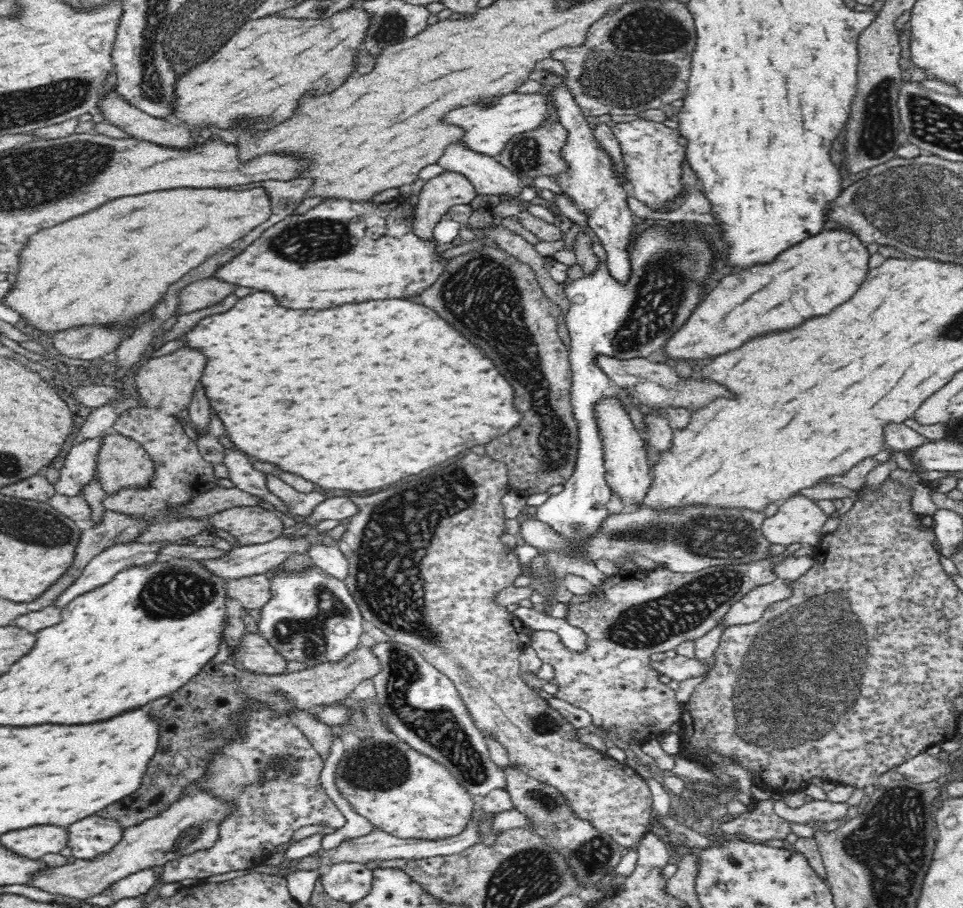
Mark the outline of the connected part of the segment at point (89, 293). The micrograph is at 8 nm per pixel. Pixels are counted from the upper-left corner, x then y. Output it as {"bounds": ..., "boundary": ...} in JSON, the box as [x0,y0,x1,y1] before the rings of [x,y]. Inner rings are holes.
{"bounds":[2,188,272,334],"boundary":[[[176,188],[176,190],[158,190],[154,194],[140,194],[140,196],[126,196],[126,198],[116,198],[108,204],[102,204],[100,208],[96,208],[90,214],[82,214],[78,218],[66,220],[58,226],[52,228],[41,229],[40,232],[32,234],[28,238],[28,242],[19,255],[19,267],[16,272],[17,278],[12,280],[11,288],[2,299],[2,304],[7,308],[16,310],[20,318],[26,318],[30,326],[34,327],[43,334],[58,333],[68,328],[76,328],[78,326],[107,326],[107,328],[132,328],[133,320],[142,313],[150,312],[151,308],[159,302],[166,294],[168,287],[178,282],[192,268],[200,266],[202,262],[206,262],[210,256],[218,254],[222,248],[230,246],[232,242],[244,238],[252,228],[260,226],[268,221],[272,215],[270,204],[270,196],[264,188],[250,188],[250,190],[230,190],[230,188]]]}

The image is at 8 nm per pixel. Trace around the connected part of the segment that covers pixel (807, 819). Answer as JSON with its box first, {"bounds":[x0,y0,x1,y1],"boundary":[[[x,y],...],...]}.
{"bounds":[774,798,850,824],"boundary":[[[782,798],[774,802],[774,812],[788,821],[798,824],[812,824],[817,820],[822,822],[830,820],[843,820],[850,807],[849,802],[832,802],[826,800],[810,799],[799,808],[790,808]]]}

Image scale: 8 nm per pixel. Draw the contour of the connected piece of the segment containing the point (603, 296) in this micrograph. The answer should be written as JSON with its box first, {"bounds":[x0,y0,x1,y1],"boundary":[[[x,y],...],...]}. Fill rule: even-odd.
{"bounds":[531,222,716,604],"boundary":[[[680,222],[678,228],[657,226],[654,223],[644,226],[646,230],[632,242],[634,248],[629,253],[630,278],[626,284],[620,284],[612,278],[610,271],[606,269],[608,253],[596,240],[591,244],[591,249],[599,259],[598,270],[563,288],[570,301],[565,323],[570,332],[570,345],[567,346],[572,371],[570,402],[578,425],[578,456],[574,472],[565,482],[562,491],[550,495],[546,502],[536,507],[536,518],[550,525],[554,532],[560,533],[571,549],[538,549],[538,555],[531,562],[541,576],[542,584],[549,594],[547,600],[551,600],[552,604],[556,602],[554,592],[566,589],[565,578],[570,574],[584,577],[596,587],[606,581],[605,574],[598,570],[595,563],[589,562],[581,549],[576,549],[583,548],[585,540],[600,530],[601,524],[609,515],[606,504],[612,496],[605,479],[604,449],[598,433],[594,404],[613,386],[598,367],[596,358],[600,354],[618,360],[650,356],[664,346],[676,330],[684,326],[684,322],[690,318],[690,312],[698,306],[704,294],[704,280],[708,280],[708,272],[716,258],[712,244],[704,236],[696,234],[696,230],[703,230],[707,226],[688,222]]]}

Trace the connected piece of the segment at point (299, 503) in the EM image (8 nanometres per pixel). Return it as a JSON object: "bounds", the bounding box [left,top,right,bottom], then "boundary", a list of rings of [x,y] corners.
{"bounds":[266,476,330,516],"boundary":[[[266,476],[266,487],[284,502],[291,514],[296,516],[310,515],[314,508],[330,495],[320,492],[298,492],[295,488],[290,488],[286,482],[282,482],[274,476]]]}

